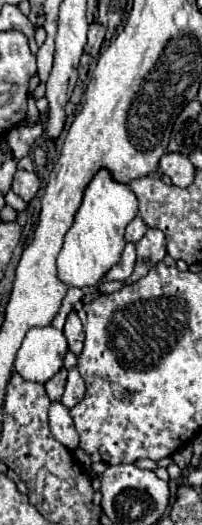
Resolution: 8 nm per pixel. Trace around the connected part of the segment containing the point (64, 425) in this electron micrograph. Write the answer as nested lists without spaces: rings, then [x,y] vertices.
[[[62,402],[50,404],[50,432],[68,450],[74,450],[78,446],[78,434],[76,434],[70,410]]]

